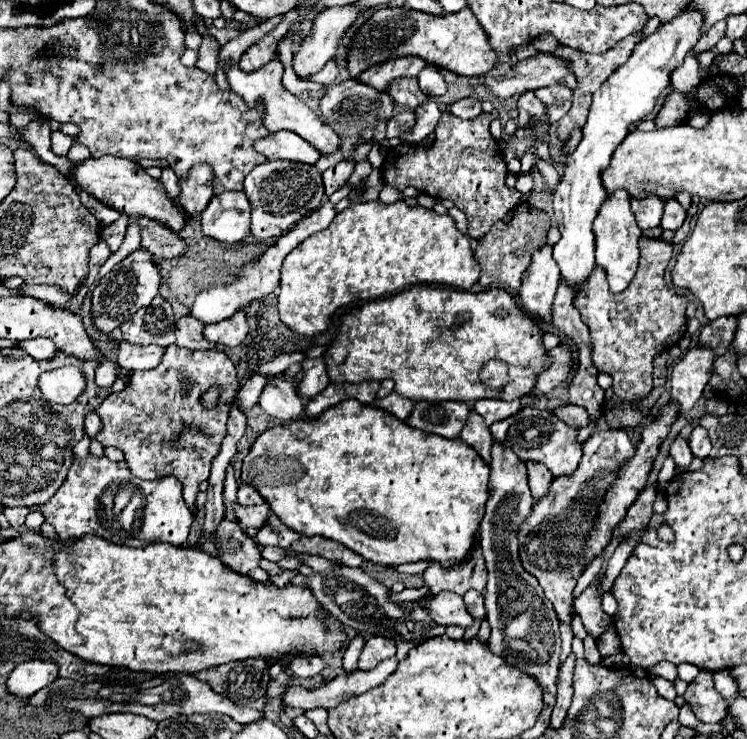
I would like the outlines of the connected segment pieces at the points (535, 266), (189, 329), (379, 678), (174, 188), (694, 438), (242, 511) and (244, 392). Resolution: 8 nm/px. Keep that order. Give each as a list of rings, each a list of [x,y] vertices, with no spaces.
[[[544,245],[532,255],[532,263],[522,275],[522,287],[518,291],[520,305],[528,313],[550,323],[558,279],[560,271],[552,259],[552,245]]]
[[[184,315],[176,321],[176,345],[184,349],[214,349],[216,345],[206,341],[202,337],[202,329],[204,323],[200,323],[198,319],[194,319],[192,315]]]
[[[390,657],[378,663],[376,669],[370,671],[354,671],[354,673],[342,673],[336,679],[322,683],[318,689],[306,691],[302,687],[290,687],[284,695],[284,703],[290,707],[300,707],[300,709],[332,709],[338,707],[340,703],[348,701],[352,695],[362,695],[378,685],[382,685],[388,675],[392,675],[398,667],[398,659]]]
[[[162,167],[162,177],[160,177],[164,189],[168,191],[168,197],[178,203],[178,177],[170,167]]]
[[[700,425],[694,427],[692,435],[688,437],[688,445],[690,445],[694,457],[708,457],[710,455],[710,449],[712,449],[710,439],[708,439],[708,433]]]
[[[234,503],[234,515],[244,529],[246,527],[258,529],[260,525],[264,525],[264,519],[268,517],[268,505],[264,503],[262,507],[242,507],[242,505]]]
[[[286,371],[280,373],[280,375],[252,375],[238,391],[238,405],[242,411],[246,409],[252,409],[256,403],[258,403],[258,397],[262,393],[262,389],[272,383],[272,379],[284,379],[284,381],[294,381],[292,375],[288,375]]]

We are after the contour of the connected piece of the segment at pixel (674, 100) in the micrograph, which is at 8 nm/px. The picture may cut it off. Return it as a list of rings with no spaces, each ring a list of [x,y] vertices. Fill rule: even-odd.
[[[672,91],[670,97],[666,99],[664,107],[660,109],[660,115],[656,117],[658,127],[670,127],[678,123],[686,123],[688,119],[688,101],[682,93]]]

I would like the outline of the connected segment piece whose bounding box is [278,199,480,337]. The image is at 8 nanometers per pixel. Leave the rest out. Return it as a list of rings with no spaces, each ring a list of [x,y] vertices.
[[[402,199],[386,205],[382,201],[352,203],[324,231],[304,239],[282,265],[278,315],[280,321],[302,337],[322,335],[330,319],[338,309],[358,307],[372,299],[384,299],[410,285],[448,285],[454,289],[470,289],[480,275],[480,265],[474,259],[470,241],[462,235],[450,215],[438,215],[436,211],[422,207],[408,207]]]

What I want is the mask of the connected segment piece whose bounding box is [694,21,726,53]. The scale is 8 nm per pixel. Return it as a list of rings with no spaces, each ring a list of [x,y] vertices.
[[[718,21],[718,23],[714,23],[714,25],[702,35],[702,39],[698,41],[698,45],[696,45],[694,49],[696,49],[698,53],[712,49],[712,47],[724,37],[724,31],[726,31],[726,21]]]

